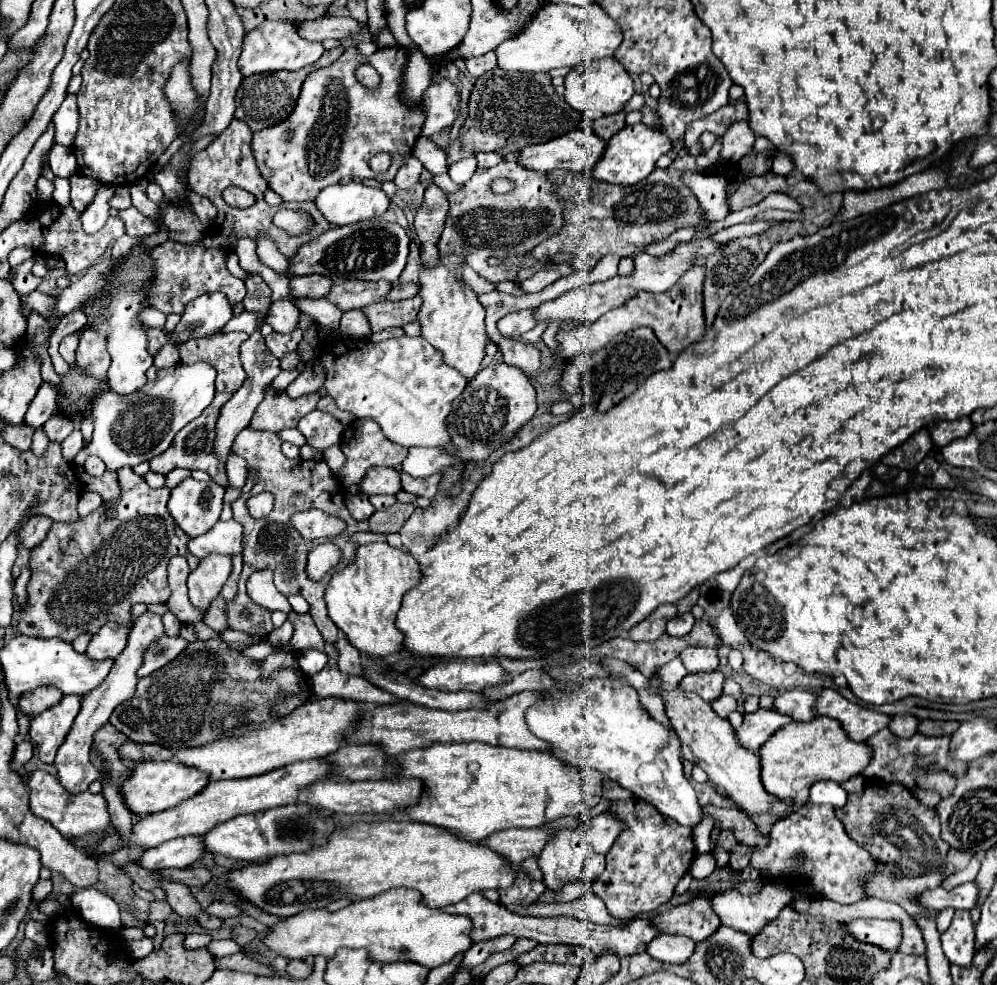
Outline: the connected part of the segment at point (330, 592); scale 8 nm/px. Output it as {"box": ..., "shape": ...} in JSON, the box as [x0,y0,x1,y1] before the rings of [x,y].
{"box":[326,543,420,657],"shape":[[[370,543],[356,549],[352,563],[336,571],[326,587],[328,617],[346,633],[352,645],[366,653],[386,657],[402,651],[402,633],[396,629],[394,619],[400,609],[402,597],[420,581],[418,561],[402,549],[388,543]]]}

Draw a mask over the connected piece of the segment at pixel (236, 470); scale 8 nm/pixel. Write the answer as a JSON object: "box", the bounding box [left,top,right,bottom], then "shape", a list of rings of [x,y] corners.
{"box":[226,457,246,487],"shape":[[[232,457],[226,463],[226,475],[228,475],[228,487],[244,487],[246,473],[244,473],[244,461],[240,457]]]}

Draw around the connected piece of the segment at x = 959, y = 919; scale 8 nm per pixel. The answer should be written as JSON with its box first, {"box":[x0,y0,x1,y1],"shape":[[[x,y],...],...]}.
{"box":[942,909,974,967],"shape":[[[958,909],[952,925],[946,933],[942,933],[942,949],[952,963],[968,967],[974,959],[974,925],[970,921],[970,913],[966,909]]]}

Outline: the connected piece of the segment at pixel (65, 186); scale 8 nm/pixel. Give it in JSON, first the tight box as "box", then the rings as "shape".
{"box":[54,177,70,207],"shape":[[[56,177],[54,185],[56,185],[56,189],[54,189],[54,201],[60,207],[68,207],[70,205],[70,183],[68,183],[68,179]]]}

